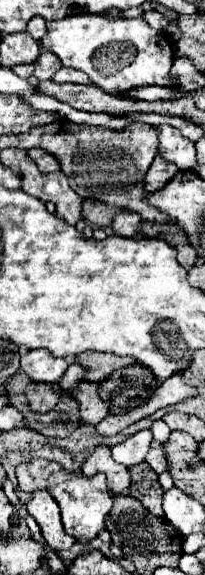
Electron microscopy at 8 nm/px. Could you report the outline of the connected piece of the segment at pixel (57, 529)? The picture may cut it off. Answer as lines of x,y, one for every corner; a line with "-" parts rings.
34,492
32,500
26,504
26,508
28,508
30,516
34,516
34,520
38,522
42,536
52,550
64,550
74,544
74,538
70,538
64,532
64,526
60,522
58,504
54,502
52,496
48,496
48,492

